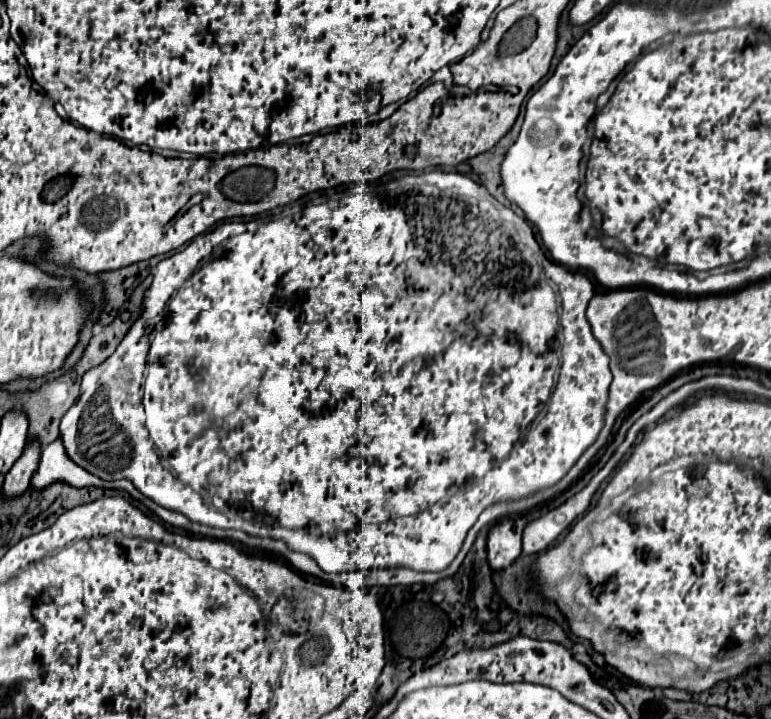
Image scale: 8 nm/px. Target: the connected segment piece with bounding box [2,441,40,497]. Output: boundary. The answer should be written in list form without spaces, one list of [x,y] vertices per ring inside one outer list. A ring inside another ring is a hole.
[[[34,441],[24,449],[22,457],[14,463],[10,473],[6,475],[2,495],[20,497],[20,493],[24,493],[30,485],[30,477],[38,467],[38,459],[40,459],[40,443]]]

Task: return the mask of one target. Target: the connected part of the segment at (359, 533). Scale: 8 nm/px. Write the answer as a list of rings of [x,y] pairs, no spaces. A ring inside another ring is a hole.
[[[426,171],[426,173],[420,173],[420,175],[404,175],[404,177],[394,179],[390,183],[352,185],[352,191],[344,191],[340,195],[334,195],[332,199],[324,199],[320,205],[306,203],[298,213],[288,215],[288,217],[280,217],[280,219],[272,219],[272,221],[250,221],[247,223],[225,221],[218,228],[214,229],[212,233],[198,235],[182,251],[176,251],[174,255],[162,259],[156,265],[154,281],[152,281],[150,289],[146,291],[142,317],[126,333],[126,337],[118,345],[118,349],[112,353],[112,357],[108,357],[102,365],[90,369],[84,375],[82,385],[80,385],[78,401],[62,417],[60,439],[64,441],[64,449],[66,449],[68,457],[76,465],[86,469],[88,473],[92,473],[92,475],[96,475],[100,479],[106,479],[106,481],[128,479],[146,497],[154,499],[162,507],[168,507],[168,509],[174,509],[174,511],[180,511],[184,515],[188,515],[190,521],[212,525],[212,527],[220,527],[220,529],[242,529],[248,535],[256,535],[256,537],[284,539],[290,549],[300,551],[300,553],[308,553],[312,559],[316,559],[320,569],[324,569],[326,573],[370,571],[370,569],[386,569],[386,567],[410,567],[414,571],[442,571],[442,569],[446,569],[452,563],[452,559],[456,557],[456,553],[460,551],[460,547],[464,543],[464,537],[466,537],[468,529],[476,523],[478,515],[488,505],[504,501],[504,499],[528,497],[528,495],[532,495],[532,493],[536,493],[540,489],[552,487],[556,481],[560,481],[568,473],[568,469],[578,461],[578,457],[584,453],[584,449],[588,449],[588,445],[592,445],[596,441],[596,437],[598,437],[598,433],[600,433],[600,429],[604,425],[608,387],[612,383],[612,373],[610,373],[610,367],[608,367],[610,359],[604,353],[604,349],[600,347],[600,343],[594,341],[590,325],[588,325],[586,315],[584,315],[586,307],[588,307],[588,303],[590,303],[590,299],[594,295],[594,285],[588,281],[586,275],[582,275],[578,271],[570,271],[566,267],[554,263],[554,261],[548,261],[545,254],[541,252],[544,251],[536,241],[529,223],[524,218],[518,216],[512,209],[504,207],[502,203],[498,203],[486,191],[486,187],[478,185],[470,177],[460,175],[460,173],[444,173],[444,171]]]

